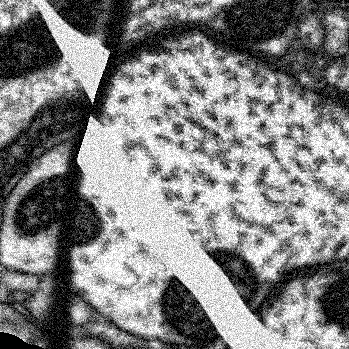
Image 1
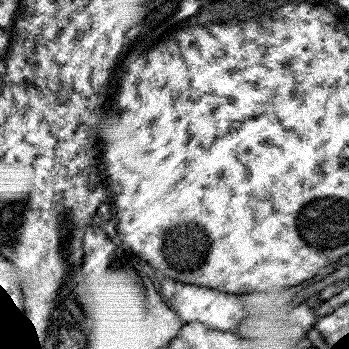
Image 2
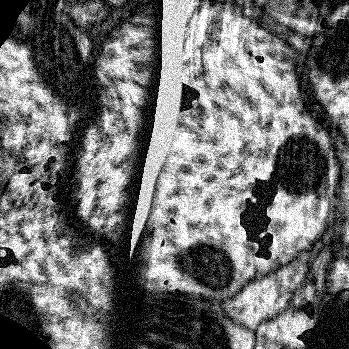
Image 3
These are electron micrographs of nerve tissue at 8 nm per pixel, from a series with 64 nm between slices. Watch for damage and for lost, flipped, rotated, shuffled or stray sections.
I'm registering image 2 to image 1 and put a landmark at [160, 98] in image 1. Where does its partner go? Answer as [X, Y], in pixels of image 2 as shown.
[158, 141]

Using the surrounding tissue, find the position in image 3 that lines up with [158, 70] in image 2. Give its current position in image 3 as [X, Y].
[110, 120]

